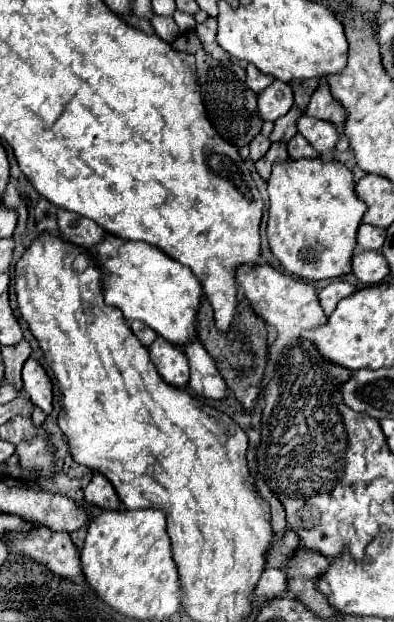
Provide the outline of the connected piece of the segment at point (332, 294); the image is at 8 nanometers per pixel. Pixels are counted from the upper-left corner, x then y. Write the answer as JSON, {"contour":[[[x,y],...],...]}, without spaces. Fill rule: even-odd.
{"contour":[[[333,281],[331,285],[327,285],[321,293],[319,293],[319,301],[321,301],[321,307],[325,311],[325,315],[331,315],[333,309],[337,307],[337,303],[341,299],[345,299],[347,295],[351,295],[355,291],[353,285],[349,285],[347,281]]]}

